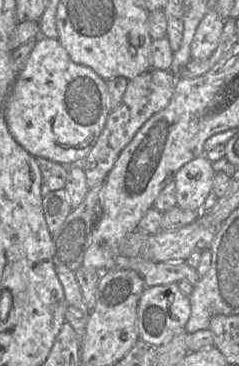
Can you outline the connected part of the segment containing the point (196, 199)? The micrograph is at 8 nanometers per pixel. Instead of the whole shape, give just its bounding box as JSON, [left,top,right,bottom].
[176,154,215,211]

